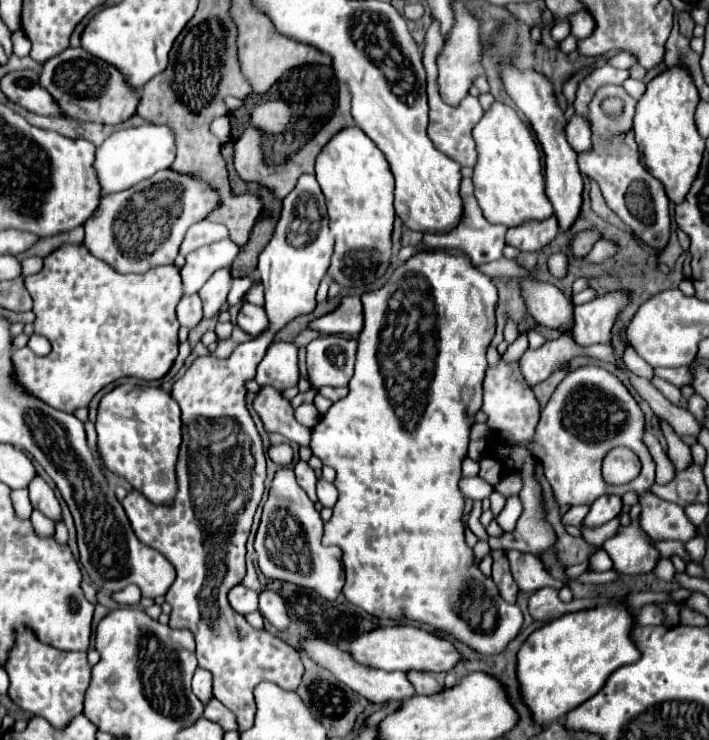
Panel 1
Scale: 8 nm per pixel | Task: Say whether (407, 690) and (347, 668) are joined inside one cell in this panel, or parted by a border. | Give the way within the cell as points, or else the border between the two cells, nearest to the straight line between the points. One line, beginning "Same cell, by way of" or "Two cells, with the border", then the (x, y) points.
Same cell, by way of (405, 686)

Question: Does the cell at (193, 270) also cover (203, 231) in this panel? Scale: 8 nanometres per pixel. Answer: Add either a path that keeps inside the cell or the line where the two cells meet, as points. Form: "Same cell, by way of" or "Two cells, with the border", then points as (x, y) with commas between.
Two cells, with the border (185, 257), (202, 246), (209, 246), (229, 237)

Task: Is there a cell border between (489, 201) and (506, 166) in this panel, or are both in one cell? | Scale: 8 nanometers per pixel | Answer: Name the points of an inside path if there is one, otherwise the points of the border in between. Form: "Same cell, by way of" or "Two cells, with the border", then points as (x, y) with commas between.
Same cell, by way of (490, 188)

